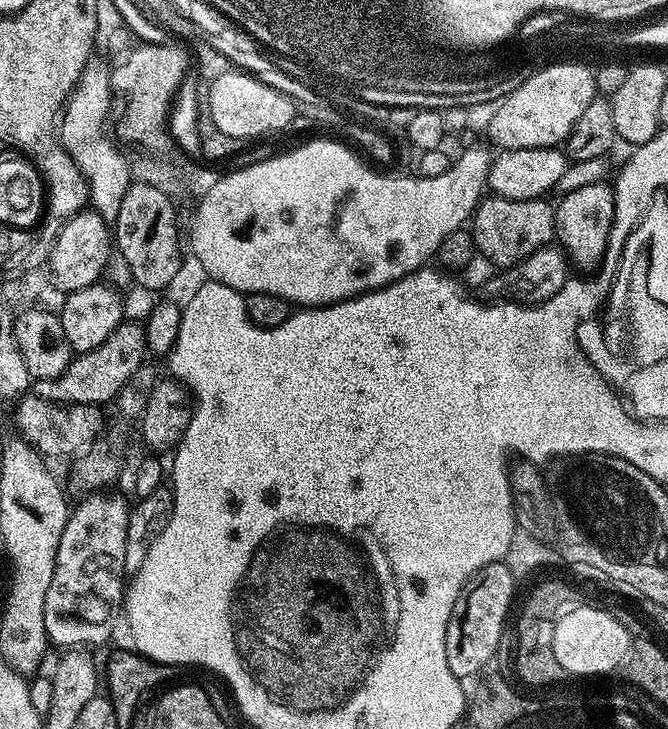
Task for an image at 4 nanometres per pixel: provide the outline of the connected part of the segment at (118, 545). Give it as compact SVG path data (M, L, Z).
M101 490L87 495L80 505L68 514L66 530L58 542L58 554L54 566L54 578L50 590L46 590L44 621L46 634L53 645L60 650L84 650L87 644L104 644L116 628L116 612L121 611L126 597L126 530L130 504L120 496L111 496L111 491Z

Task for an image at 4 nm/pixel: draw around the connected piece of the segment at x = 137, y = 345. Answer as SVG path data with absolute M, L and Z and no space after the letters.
M125 322L119 324L98 346L89 352L81 352L70 362L70 366L58 378L36 380L31 385L31 395L45 400L48 404L94 404L97 406L111 405L116 395L126 386L126 382L141 367L140 355L145 355L144 329L139 323Z

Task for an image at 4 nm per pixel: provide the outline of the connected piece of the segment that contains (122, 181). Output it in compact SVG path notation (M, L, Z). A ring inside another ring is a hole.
M96 58L89 59L78 78L76 88L68 96L68 103L64 108L66 120L61 119L58 124L58 144L76 162L79 175L87 184L91 211L99 214L103 220L114 222L118 218L119 208L122 207L122 198L126 195L130 177L123 154L108 141L108 136L104 133L108 107L114 101L111 86L109 65L104 65Z

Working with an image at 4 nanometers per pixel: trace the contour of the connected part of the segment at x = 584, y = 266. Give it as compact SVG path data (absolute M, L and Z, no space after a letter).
M605 182L594 186L581 186L579 190L570 190L559 197L560 204L555 205L556 235L559 247L563 248L569 261L584 271L591 273L600 267L600 259L608 249L610 230L614 222L613 185Z

